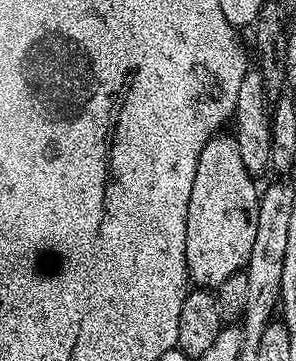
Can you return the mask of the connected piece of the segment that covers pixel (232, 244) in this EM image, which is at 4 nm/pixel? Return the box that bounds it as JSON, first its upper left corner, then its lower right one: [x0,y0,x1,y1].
[184,134,260,290]

